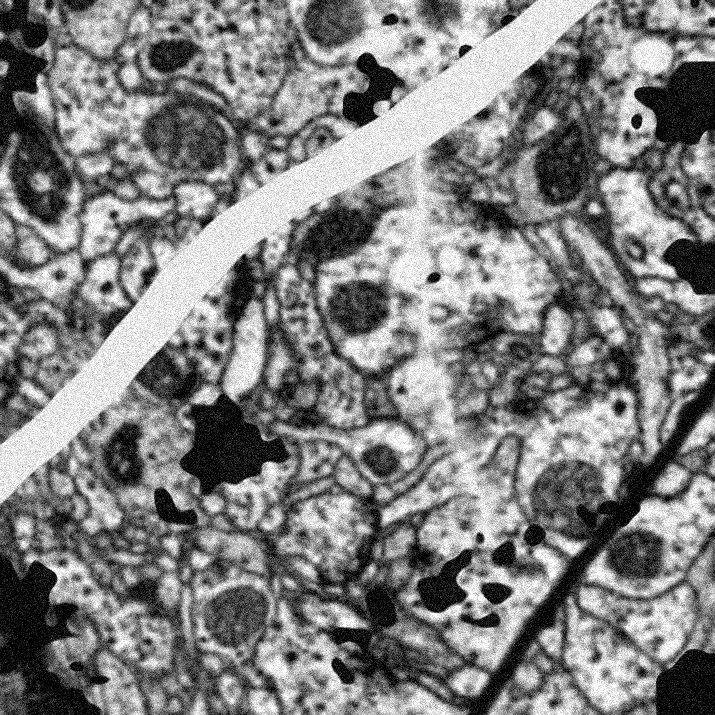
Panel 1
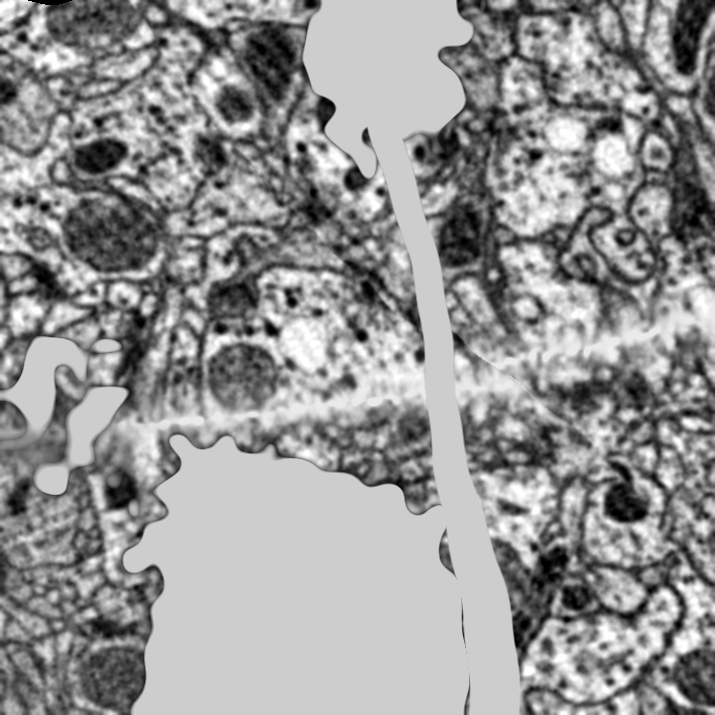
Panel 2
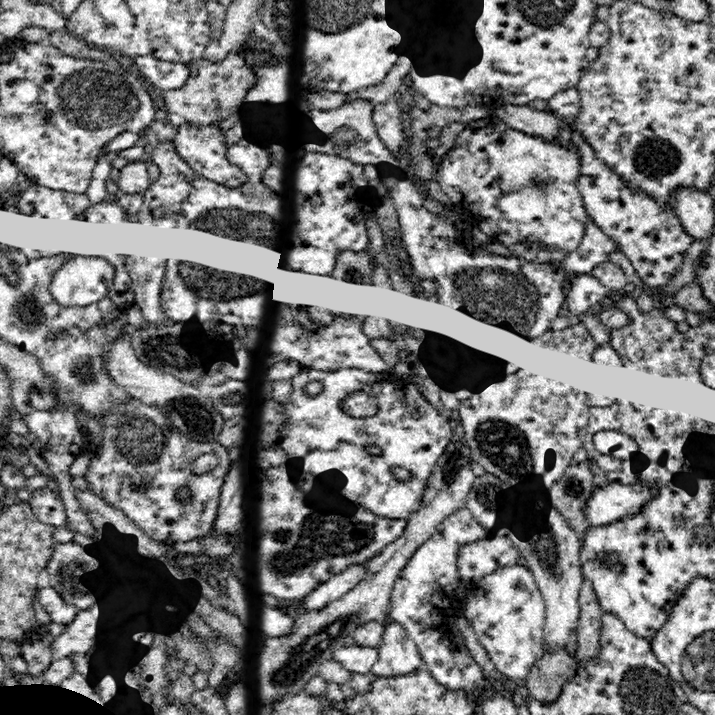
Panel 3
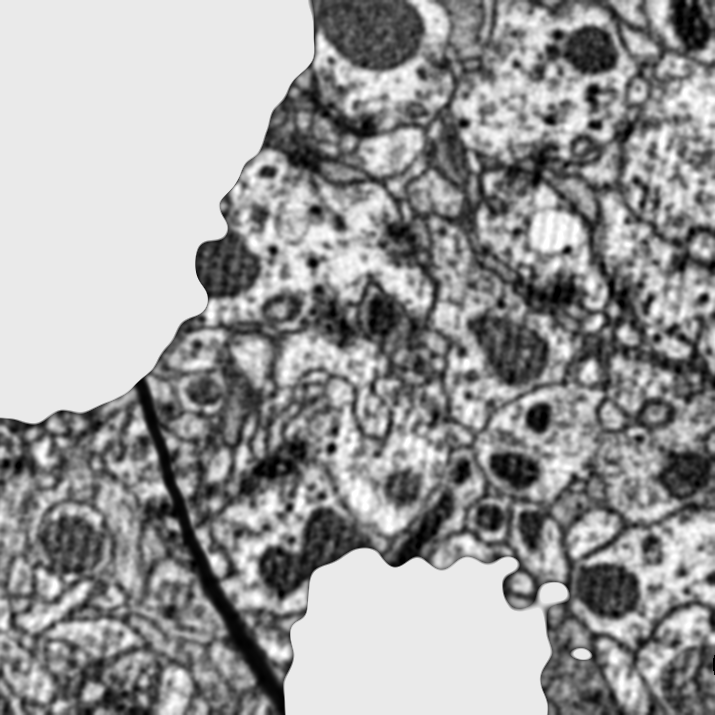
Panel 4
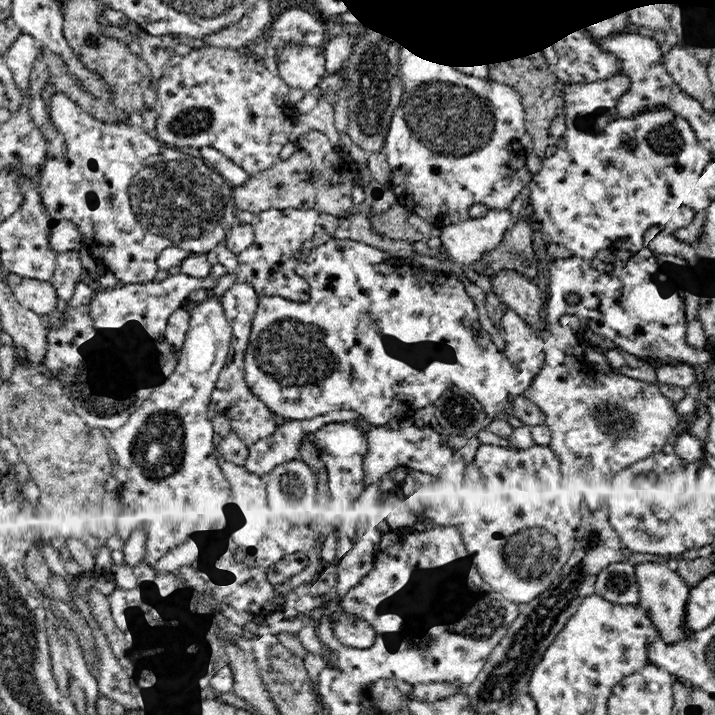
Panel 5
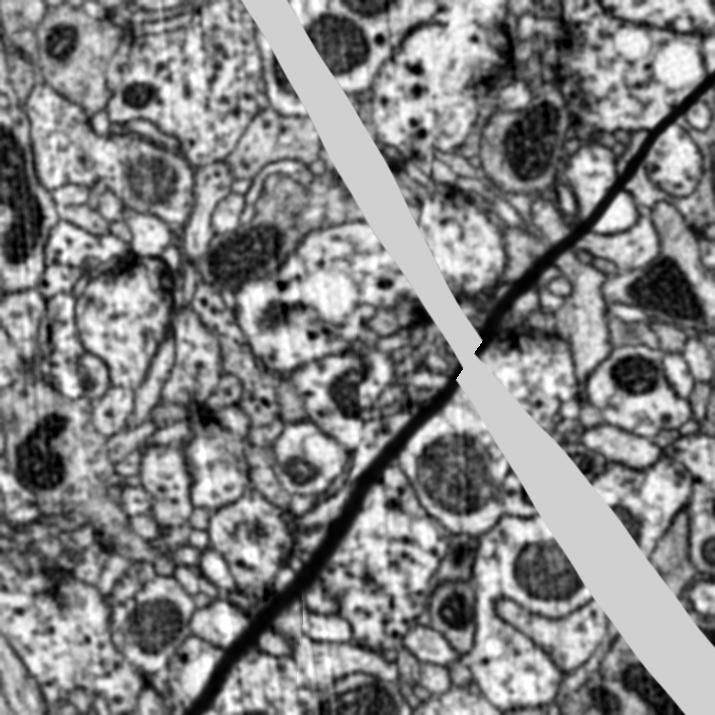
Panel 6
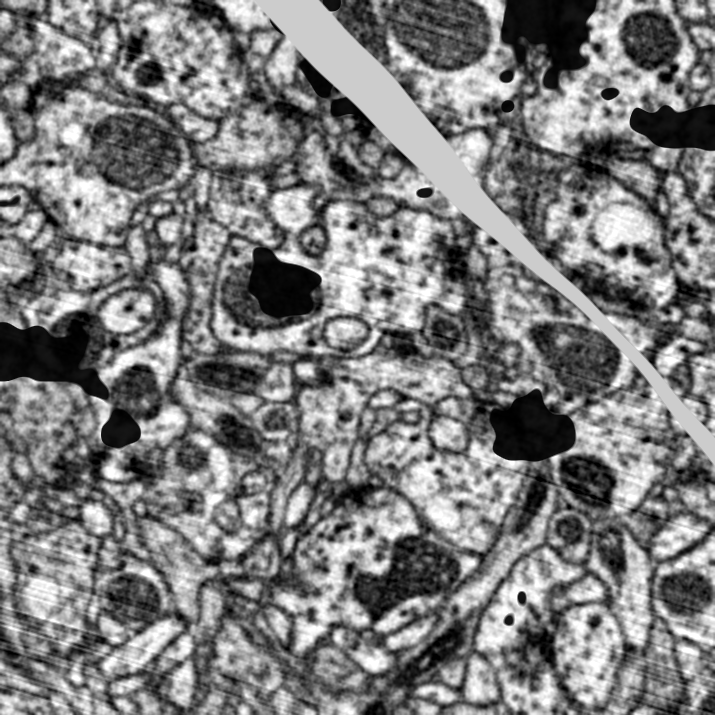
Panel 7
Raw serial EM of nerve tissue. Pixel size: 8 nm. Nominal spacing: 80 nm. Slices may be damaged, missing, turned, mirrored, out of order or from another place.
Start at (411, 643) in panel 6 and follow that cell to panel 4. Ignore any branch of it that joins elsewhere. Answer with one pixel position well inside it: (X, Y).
(283, 650)

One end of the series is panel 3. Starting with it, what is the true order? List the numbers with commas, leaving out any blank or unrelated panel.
3, 7, 4, 5, 2, 1, 6

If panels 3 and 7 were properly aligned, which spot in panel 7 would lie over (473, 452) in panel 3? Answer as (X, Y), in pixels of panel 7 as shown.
(554, 488)

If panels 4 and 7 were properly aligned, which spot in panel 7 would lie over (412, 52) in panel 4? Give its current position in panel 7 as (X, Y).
(481, 49)

